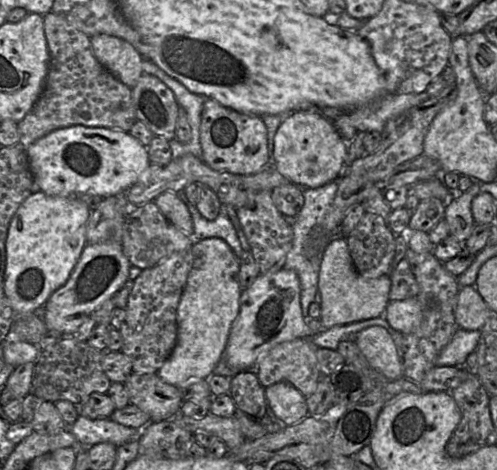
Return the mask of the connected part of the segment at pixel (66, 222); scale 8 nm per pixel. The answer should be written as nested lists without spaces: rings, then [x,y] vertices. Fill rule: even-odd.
[[[41,191],[30,195],[18,208],[8,229],[4,271],[4,292],[16,318],[44,307],[50,295],[66,283],[87,245],[87,224],[91,213],[79,196],[49,196]]]

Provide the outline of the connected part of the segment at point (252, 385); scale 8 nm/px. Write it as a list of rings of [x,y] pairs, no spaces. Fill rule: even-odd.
[[[240,371],[231,377],[230,396],[238,410],[254,419],[262,419],[266,413],[265,387],[257,374]]]

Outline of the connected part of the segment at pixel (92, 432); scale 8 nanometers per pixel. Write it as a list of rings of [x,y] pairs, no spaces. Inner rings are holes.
[[[79,414],[76,421],[68,426],[78,446],[89,448],[98,443],[108,442],[116,447],[130,441],[139,441],[142,429],[123,426],[111,419],[90,419]]]

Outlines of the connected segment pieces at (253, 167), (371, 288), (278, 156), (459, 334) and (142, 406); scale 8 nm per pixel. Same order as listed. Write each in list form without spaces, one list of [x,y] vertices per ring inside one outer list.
[[[211,98],[205,100],[202,110],[200,142],[203,161],[215,171],[252,175],[269,163],[268,131],[262,118],[230,109]]]
[[[338,234],[324,250],[318,279],[321,295],[321,322],[326,329],[362,320],[376,318],[384,314],[388,303],[391,280],[389,275],[365,278],[355,269],[348,249],[346,237]]]
[[[303,110],[289,113],[281,123],[274,138],[274,165],[281,175],[302,188],[319,188],[342,178],[346,165],[347,143],[342,139],[333,121],[321,114],[320,110]]]
[[[459,328],[436,359],[436,366],[463,366],[467,357],[476,350],[481,331]]]
[[[132,372],[123,384],[130,403],[146,413],[151,422],[180,414],[183,399],[179,388],[164,382],[157,374]]]

